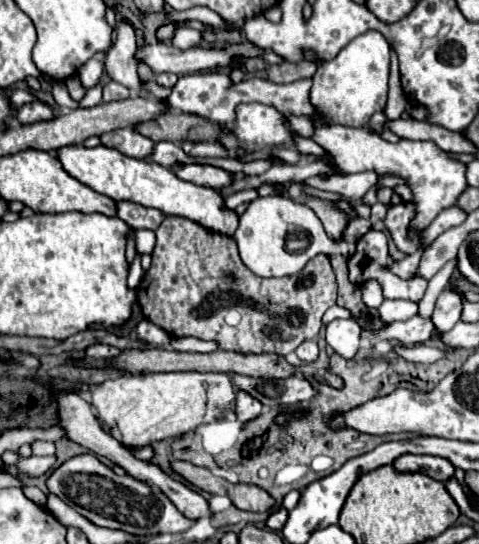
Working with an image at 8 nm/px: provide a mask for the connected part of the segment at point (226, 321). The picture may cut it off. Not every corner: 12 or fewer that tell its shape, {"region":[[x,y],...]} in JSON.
{"region":[[166,216],[136,288],[170,336],[286,356],[336,304],[326,254],[254,276]]}

